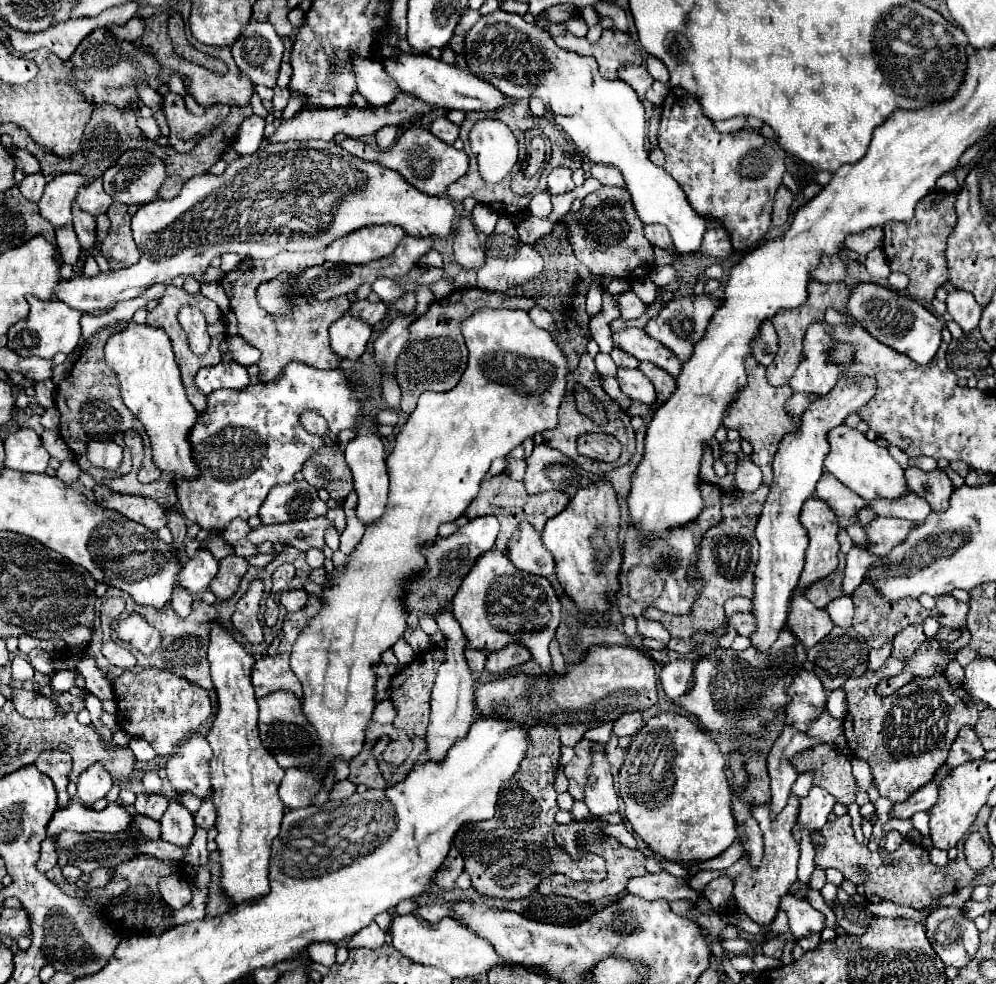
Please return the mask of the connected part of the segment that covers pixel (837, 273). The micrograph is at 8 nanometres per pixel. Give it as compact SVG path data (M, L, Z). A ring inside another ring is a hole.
M826 255L820 261L820 267L812 271L812 279L822 281L822 283L832 283L832 281L844 281L846 277L846 267L838 255Z

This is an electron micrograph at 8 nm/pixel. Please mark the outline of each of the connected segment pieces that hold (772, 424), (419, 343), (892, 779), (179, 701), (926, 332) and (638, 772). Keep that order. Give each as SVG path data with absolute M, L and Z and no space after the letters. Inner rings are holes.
M748 357L744 361L744 367L746 367L746 375L748 375L748 387L744 387L744 391L740 391L740 397L736 397L736 403L732 403L732 407L728 407L728 415L724 415L724 425L726 425L726 429L736 429L748 443L752 443L752 447L754 447L752 461L762 469L764 485L770 485L772 483L772 459L778 451L778 445L784 435L788 435L800 427L800 419L790 417L784 411L784 403L792 395L792 389L788 385L772 387L766 379L766 369L760 363L756 363L754 357Z
M478 287L458 289L452 295L448 295L446 299L432 301L428 311L410 325L408 343L404 345L404 351L400 353L400 359L396 361L396 381L402 391L400 409L404 413L410 415L416 409L418 397L424 391L446 393L460 381L460 377L466 369L466 359L468 359L468 349L466 349L464 337L460 333L460 323L482 307L528 311L530 307L534 307L534 301L528 297L506 297L502 293L482 291Z
M888 659L878 671L866 671L860 677L848 679L844 683L844 691L848 697L848 713L844 717L844 735L848 741L850 751L868 761L872 767L872 777L878 783L878 791L882 797L888 797L894 803L902 803L908 799L908 795L916 793L924 783L930 783L938 767L944 765L948 751L952 743L956 741L962 727L974 727L978 721L978 707L974 699L966 693L964 687L952 687L944 675L932 675L932 677L916 677L902 689L898 689L890 697L880 697L876 693L878 685L878 673L900 673L902 661L900 659Z
M144 669L140 673L124 671L114 681L114 695L120 705L116 715L120 729L130 737L148 741L158 755L172 755L176 747L188 739L212 711L206 689L160 669Z
M856 283L848 297L848 313L858 321L874 339L892 347L898 353L912 357L918 365L926 365L936 355L942 343L942 321L924 309L918 301L898 295L896 291L876 283Z
M660 713L652 717L632 739L626 753L626 761L618 775L620 797L626 805L626 819L634 833L646 843L646 847L666 859L676 863L708 861L726 851L738 837L736 821L730 809L730 789L726 777L726 761L718 745L710 735L698 729L688 717L678 713Z

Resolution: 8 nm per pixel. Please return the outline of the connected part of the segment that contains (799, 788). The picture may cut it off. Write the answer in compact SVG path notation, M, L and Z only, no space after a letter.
M800 773L794 787L792 787L792 793L798 797L798 799L804 799L804 795L808 795L812 787L812 775L810 773Z

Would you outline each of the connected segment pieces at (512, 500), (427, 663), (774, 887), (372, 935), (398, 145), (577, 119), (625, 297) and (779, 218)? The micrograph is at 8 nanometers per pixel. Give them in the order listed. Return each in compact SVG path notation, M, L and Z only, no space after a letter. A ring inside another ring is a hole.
M500 473L492 479L484 479L482 485L480 485L480 493L478 497L468 505L468 511L466 511L466 517L468 519L474 519L474 517L482 517L482 515L496 515L500 519L500 535L496 539L496 549L498 551L506 551L508 543L510 543L510 537L512 537L512 531L518 527L520 521L530 521L538 531L544 529L546 521L552 519L556 513L564 511L564 507L568 505L568 497L560 491L548 491L548 493L538 493L538 495L530 495L524 487L522 481L514 481L510 479L506 473Z
M432 647L426 651L426 655L420 655L416 657L410 665L402 667L400 673L394 675L392 679L392 685L390 685L390 691L392 691L392 701L398 709L398 717L394 721L394 727L396 729L404 729L408 733L408 737L412 739L414 743L414 753L408 755L408 759L404 761L402 767L392 767L392 765L380 765L382 771L384 771L384 777L388 781L388 785L396 785L400 783L406 773L414 767L414 763L418 763L422 751L426 751L426 743L424 743L424 733L426 733L426 727L428 727L428 715L430 715L430 691L432 691L432 685L434 685L434 677L436 677L436 671L442 663L442 647Z
M790 795L788 805L784 807L784 811L770 821L770 809L768 805L764 807L754 807L752 815L758 821L762 833L764 833L764 857L762 857L762 865L758 869L752 869L746 859L740 859L738 863L734 863L732 867L728 867L726 871L710 870L704 873L697 873L689 880L689 885L699 893L703 892L704 887L712 880L720 877L720 875L728 875L734 882L734 899L737 908L746 913L754 923L758 923L760 927L766 927L774 921L778 909L780 909L780 897L786 895L790 891L790 885L796 881L796 865L798 865L798 843L792 837L792 827L796 825L796 813L798 813L798 805L800 801ZM746 877L746 889L744 889L744 879Z
M376 921L370 923L368 929L358 931L352 941L348 943L348 949L356 949L356 947L370 947L370 949L378 949L380 945L384 945L384 931L376 925Z
M412 127L406 129L400 139L392 145L392 149L388 151L378 151L366 143L360 143L352 137L344 139L342 143L338 143L342 149L346 149L348 153L364 159L364 161L378 161L388 169L394 169L396 173L400 173L412 187L416 187L418 191L432 195L432 197L440 197L446 193L448 185L458 181L466 171L468 171L468 155L464 151L458 151L452 145L446 145L444 141L440 141L436 135L432 135L428 129L422 127Z
M500 9L496 11L496 23L492 23L490 13L468 31L466 61L478 79L498 87L498 91L504 91L510 99L540 97L552 113L554 123L572 137L580 153L592 163L622 171L636 215L644 225L666 225L680 253L694 255L700 251L706 221L692 211L682 187L672 175L650 161L646 151L644 105L628 83L604 79L598 73L596 59L560 49L544 29L526 23L520 15ZM496 67L500 67L500 71L496 71Z
M626 291L618 297L618 303L620 303L620 311L622 311L622 319L638 319L644 311L646 311L646 305L636 297L634 291Z
M782 185L776 191L776 199L774 199L774 211L772 211L772 223L774 225L784 225L788 221L790 215L790 205L792 205L792 193Z

